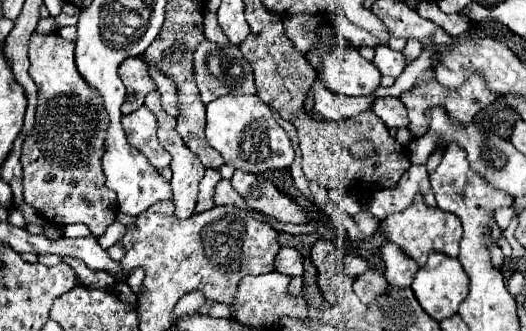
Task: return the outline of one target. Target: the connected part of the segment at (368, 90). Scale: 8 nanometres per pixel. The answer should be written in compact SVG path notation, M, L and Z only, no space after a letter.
M335 47L331 53L321 55L321 71L317 77L327 89L339 93L339 95L371 95L381 81L381 73L371 61L361 57L361 53L355 47Z

